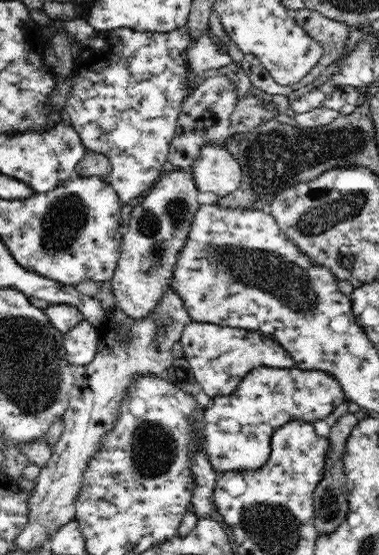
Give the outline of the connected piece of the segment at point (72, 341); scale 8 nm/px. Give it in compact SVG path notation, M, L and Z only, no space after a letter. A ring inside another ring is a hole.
M83 319L63 336L63 346L72 365L84 366L94 359L98 351L98 334L93 325Z

